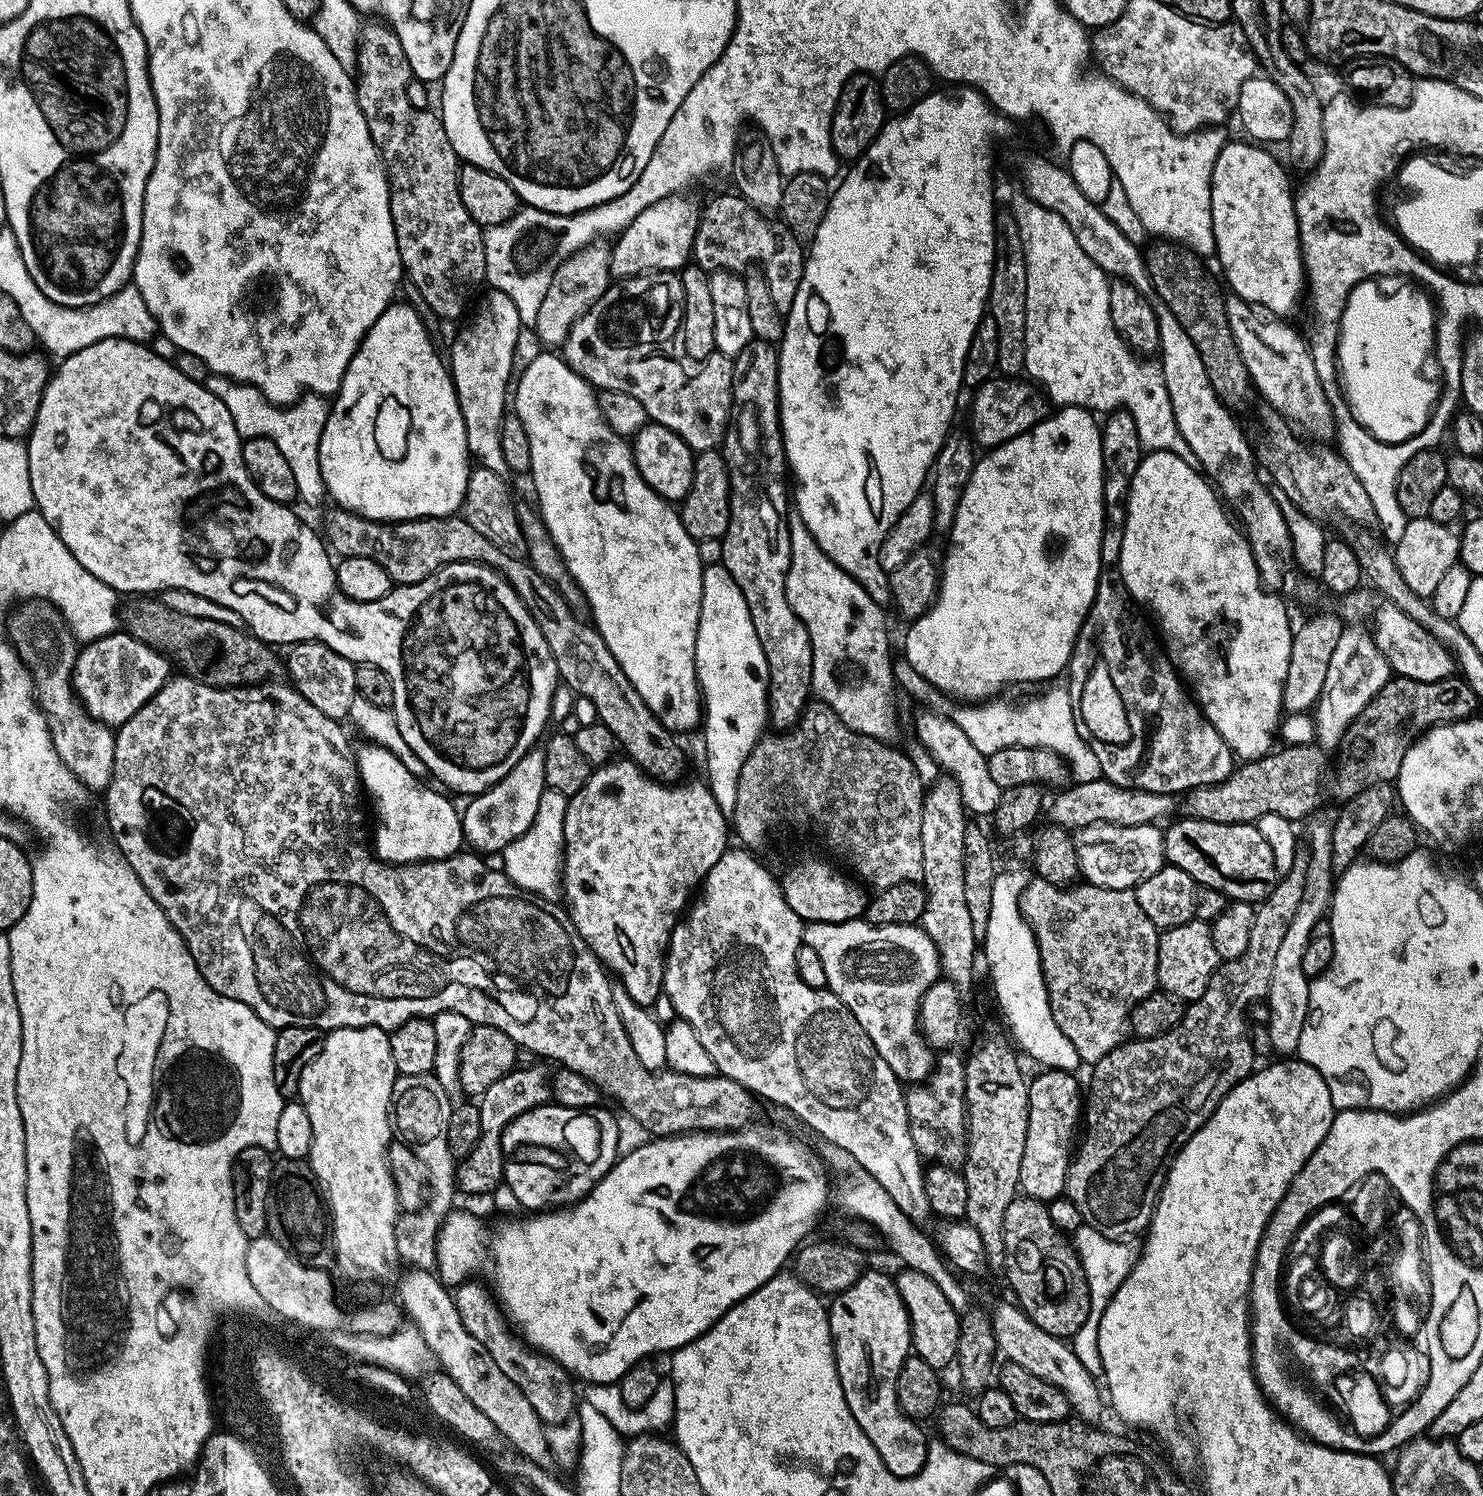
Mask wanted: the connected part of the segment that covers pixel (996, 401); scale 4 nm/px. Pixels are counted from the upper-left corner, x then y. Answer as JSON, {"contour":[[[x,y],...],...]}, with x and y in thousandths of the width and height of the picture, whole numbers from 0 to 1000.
{"contour":[[[670,253],[655,263],[654,291],[661,300],[672,299],[674,297],[695,287],[701,281],[707,277],[708,270],[703,261],[698,256],[693,255],[693,257],[690,257],[689,255],[688,253]]]}

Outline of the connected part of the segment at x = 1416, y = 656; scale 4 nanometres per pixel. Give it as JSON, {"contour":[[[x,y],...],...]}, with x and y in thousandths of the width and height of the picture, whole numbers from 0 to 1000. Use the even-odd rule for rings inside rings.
{"contour":[[[915,394],[906,399],[906,409],[905,412],[909,416],[917,416],[922,409],[925,409],[924,422],[925,427],[928,428],[928,433],[932,434],[935,443],[942,452],[947,452],[955,455],[958,457],[964,457],[970,455],[977,454],[980,451],[980,445],[979,438],[970,430],[953,413],[945,410],[940,402],[931,400],[928,406],[929,399],[924,395]],[[928,400],[928,401],[927,401]],[[928,406],[928,407],[927,407]]]}

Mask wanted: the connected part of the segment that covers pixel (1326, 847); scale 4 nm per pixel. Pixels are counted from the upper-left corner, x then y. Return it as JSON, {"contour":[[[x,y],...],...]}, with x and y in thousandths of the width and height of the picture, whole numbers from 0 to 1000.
{"contour":[[[885,545],[882,551],[882,581],[881,582],[881,591],[878,595],[878,602],[875,603],[875,608],[870,620],[862,634],[859,642],[859,654],[856,654],[856,659],[854,666],[855,671],[855,681],[854,685],[856,689],[858,704],[863,707],[869,707],[876,702],[876,695],[878,692],[879,684],[881,683],[883,662],[883,653],[878,651],[878,638],[881,638],[881,630],[883,628],[883,622],[891,614],[893,614],[898,603],[900,596],[900,581],[898,580],[898,569],[897,560],[898,559],[899,546]]]}

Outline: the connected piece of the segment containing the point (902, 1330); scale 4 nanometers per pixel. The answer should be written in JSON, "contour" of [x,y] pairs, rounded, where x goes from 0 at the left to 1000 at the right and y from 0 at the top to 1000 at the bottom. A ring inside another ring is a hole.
{"contour":[[[583,849],[576,860],[563,864],[562,869],[564,870],[558,874],[558,883],[570,940],[573,940],[576,951],[581,953],[581,959],[592,969],[597,983],[606,988],[618,987],[624,977],[627,961],[606,940],[604,922],[608,910],[614,905],[615,890],[604,856],[596,850]]]}

